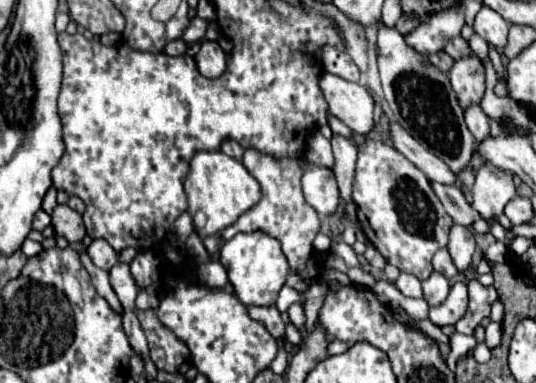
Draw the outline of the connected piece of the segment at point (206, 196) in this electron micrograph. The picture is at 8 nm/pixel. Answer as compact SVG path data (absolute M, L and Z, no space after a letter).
M200 151L194 155L190 163L190 173L184 181L184 189L188 193L188 213L194 215L196 211L206 213L206 225L202 229L202 237L214 235L226 227L230 227L242 213L254 207L262 193L258 181L246 171L246 167L224 155L222 151Z

